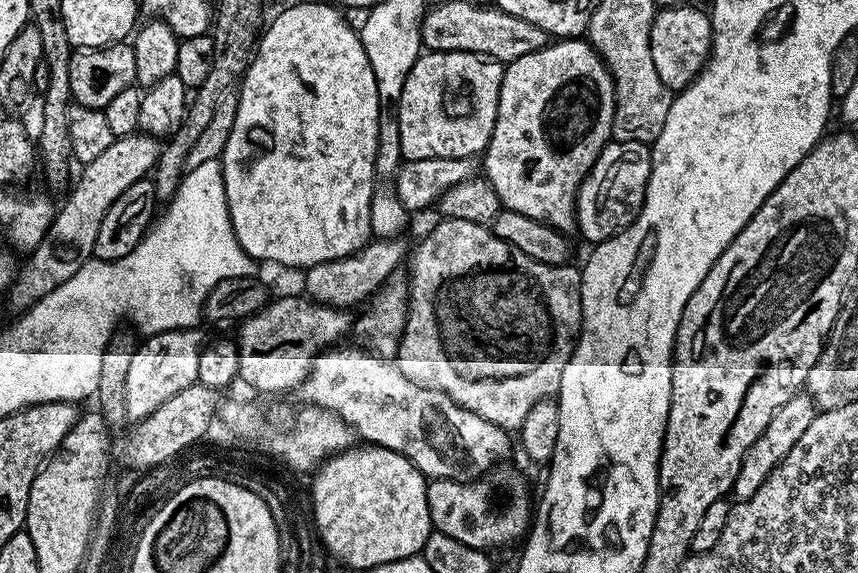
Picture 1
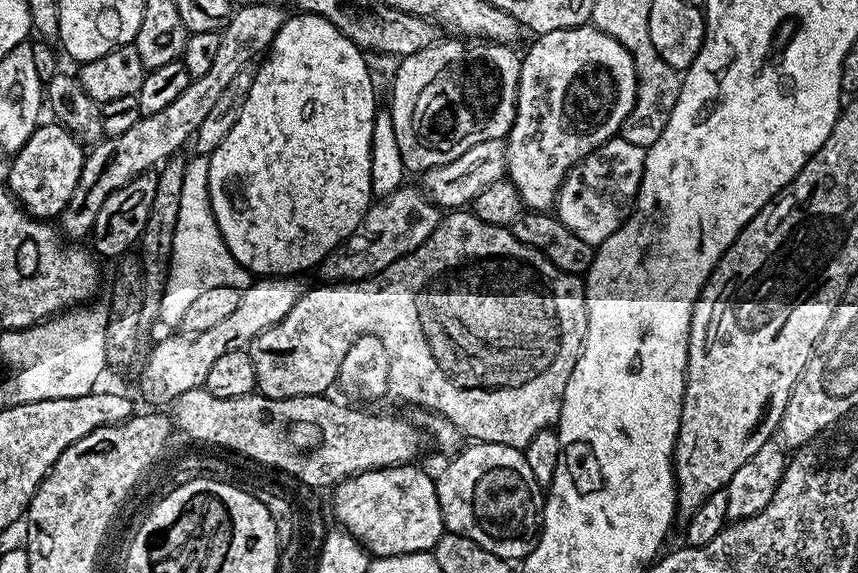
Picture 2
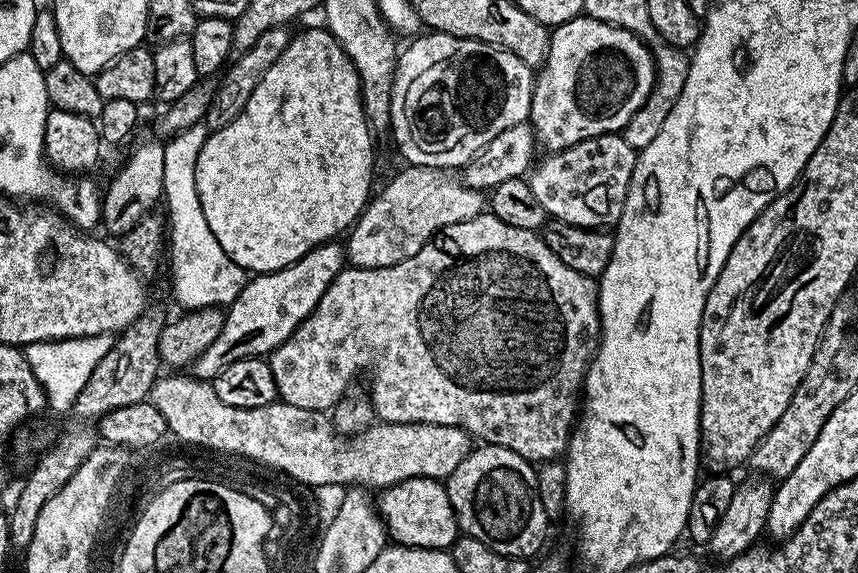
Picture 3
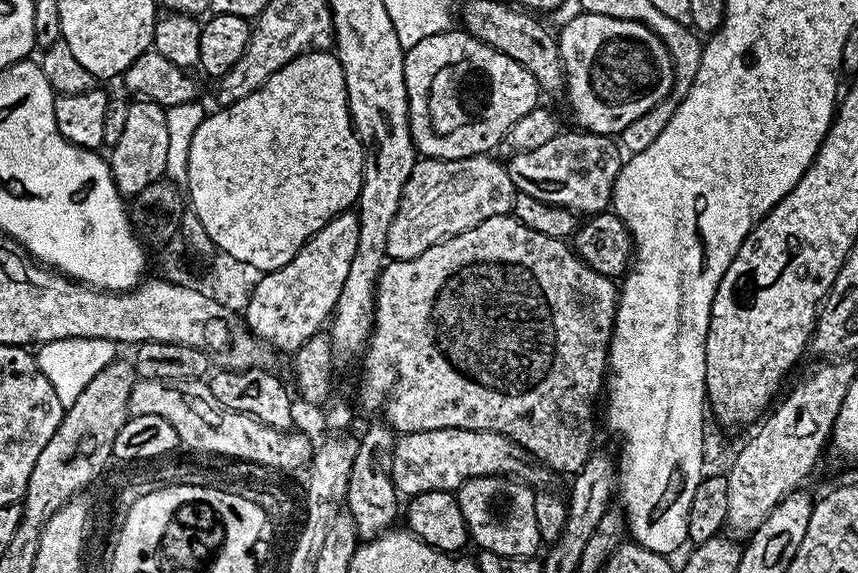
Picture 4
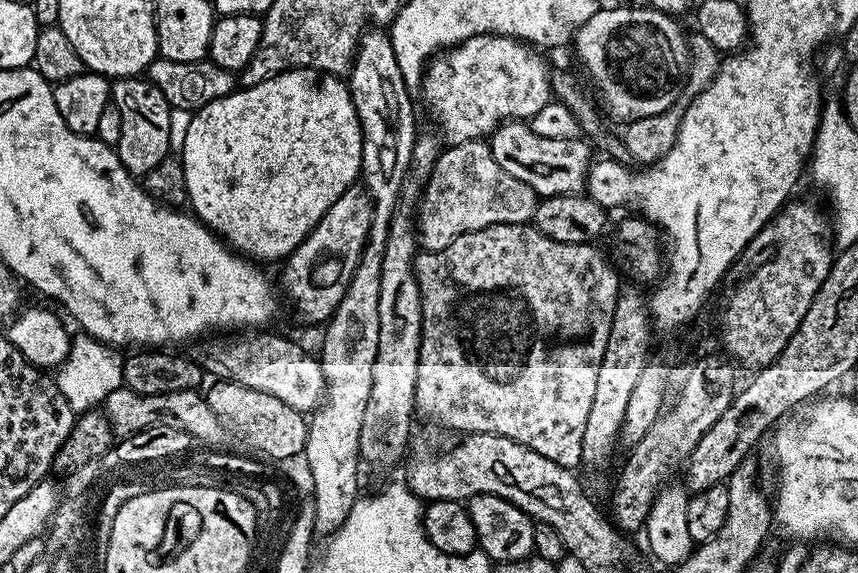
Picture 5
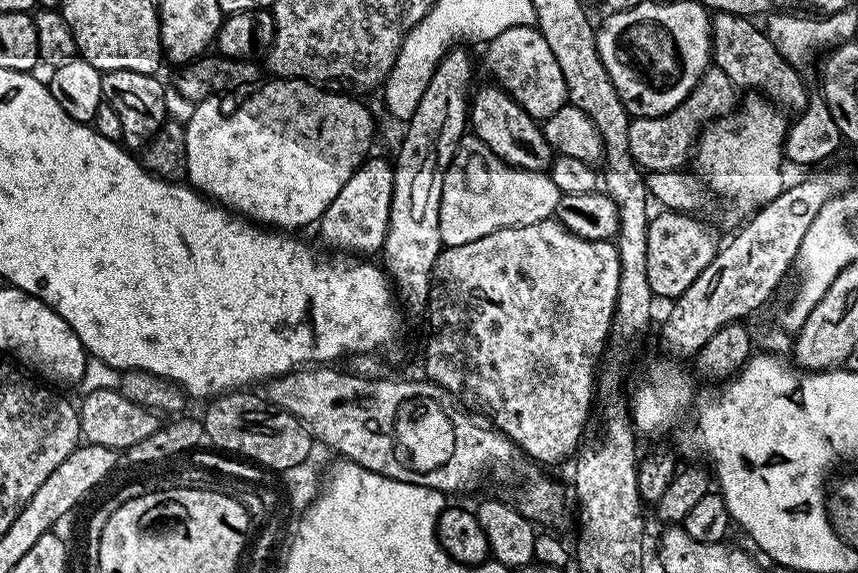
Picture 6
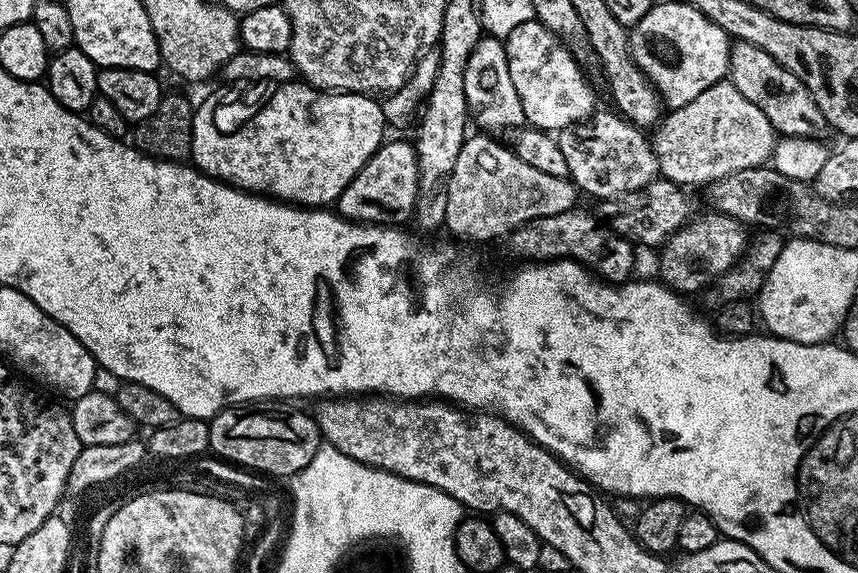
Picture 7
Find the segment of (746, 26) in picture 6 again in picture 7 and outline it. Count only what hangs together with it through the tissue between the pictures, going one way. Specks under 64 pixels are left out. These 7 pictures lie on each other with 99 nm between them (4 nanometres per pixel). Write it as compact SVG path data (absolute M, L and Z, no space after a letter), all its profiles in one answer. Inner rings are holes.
M737 40L730 50L730 62L728 63L727 79L746 98L746 102L754 102L766 118L770 118L772 127L781 137L805 136L819 137L820 131L825 131L824 115L818 110L810 90L782 62L770 58L766 50L758 50L750 42Z

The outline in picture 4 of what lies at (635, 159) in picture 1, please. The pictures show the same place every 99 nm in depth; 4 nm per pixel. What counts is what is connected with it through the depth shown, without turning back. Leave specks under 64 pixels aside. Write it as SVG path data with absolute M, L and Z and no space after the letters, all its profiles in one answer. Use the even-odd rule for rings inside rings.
M568 130L561 131L560 135L550 138L550 142L546 142L546 146L538 146L538 150L530 150L529 152L517 152L511 158L512 161L507 161L506 167L512 184L516 187L517 193L525 192L530 194L530 198L542 198L542 202L550 202L551 204L557 204L558 206L566 206L577 214L595 214L598 212L609 211L612 202L612 191L614 190L614 182L618 178L620 173L620 165L622 163L622 148L619 143L613 137L610 136L599 136L593 132L585 132L583 130Z

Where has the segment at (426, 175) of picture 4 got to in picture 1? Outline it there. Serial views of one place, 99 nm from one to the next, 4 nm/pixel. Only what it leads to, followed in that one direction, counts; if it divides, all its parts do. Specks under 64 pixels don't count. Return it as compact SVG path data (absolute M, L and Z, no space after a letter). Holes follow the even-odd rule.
M400 238L395 240L373 239L360 248L361 252L353 251L341 257L340 260L315 264L303 273L305 288L303 291L307 299L315 300L318 304L328 304L331 308L345 310L352 310L355 304L360 304L365 299L364 304L400 268L400 259L404 256L402 241L403 239Z

